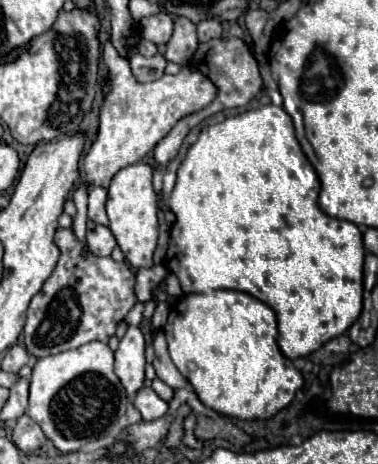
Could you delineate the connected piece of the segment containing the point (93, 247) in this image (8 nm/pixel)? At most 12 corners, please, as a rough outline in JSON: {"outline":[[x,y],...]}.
{"outline":[[88,220],[86,240],[94,256],[110,256],[116,238]]}

